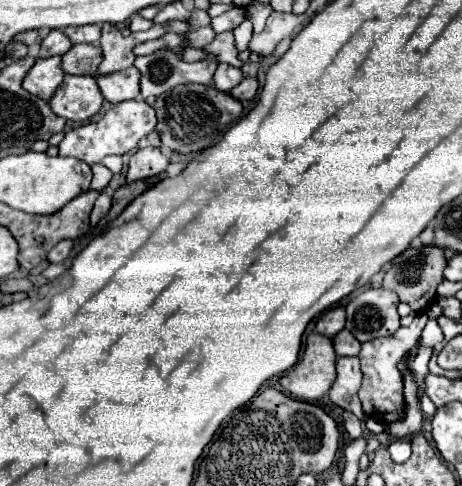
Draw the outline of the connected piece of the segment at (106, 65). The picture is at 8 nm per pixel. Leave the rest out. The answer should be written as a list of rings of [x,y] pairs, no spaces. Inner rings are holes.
[[[102,24],[102,38],[100,38],[100,48],[104,54],[104,60],[100,64],[100,74],[112,74],[112,72],[120,72],[126,70],[134,64],[134,52],[132,48],[136,44],[142,44],[146,40],[152,38],[160,38],[164,34],[164,26],[162,24],[154,24],[150,30],[146,32],[134,32],[128,38],[120,34],[120,30],[112,24]]]

